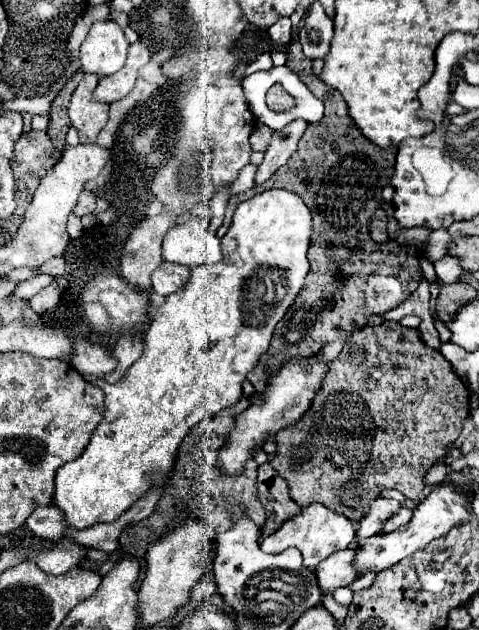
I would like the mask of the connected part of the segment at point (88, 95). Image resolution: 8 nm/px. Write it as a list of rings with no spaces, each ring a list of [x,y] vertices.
[[[84,74],[68,104],[70,124],[78,130],[82,144],[94,144],[98,132],[108,120],[108,104],[92,100],[92,90],[96,88],[98,80],[100,76],[96,74]]]

